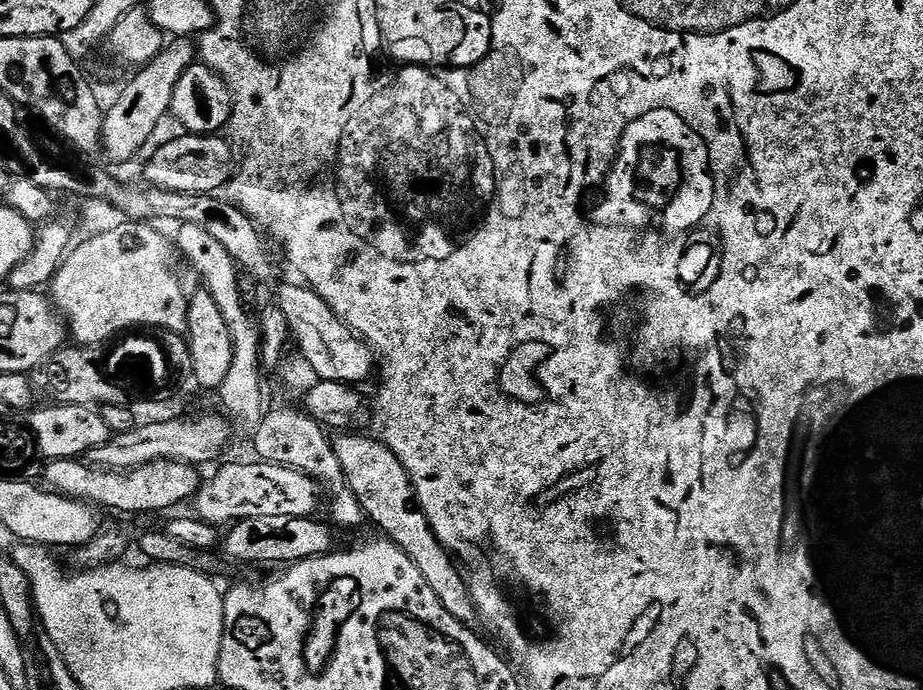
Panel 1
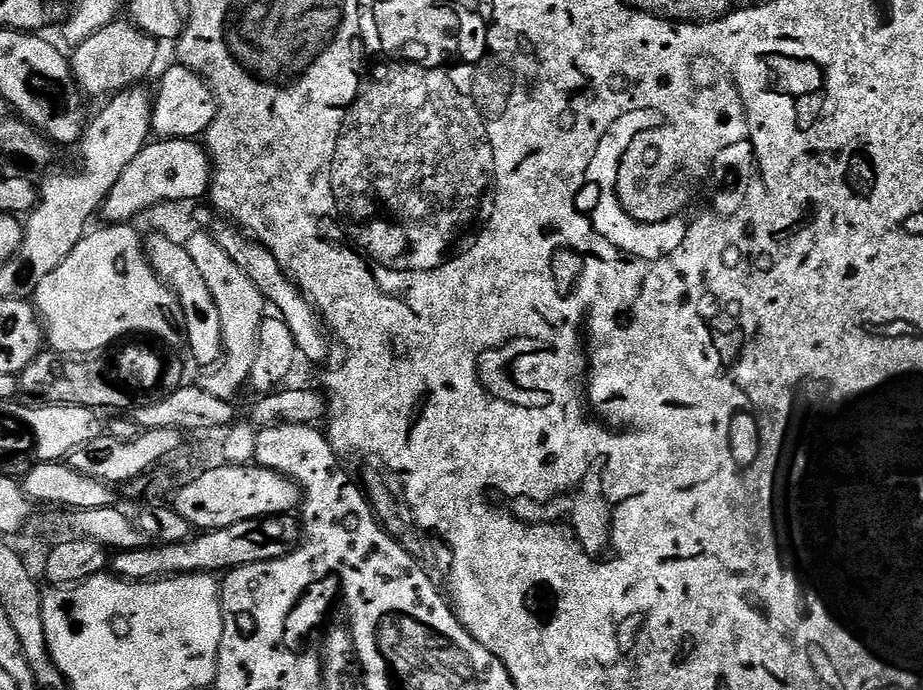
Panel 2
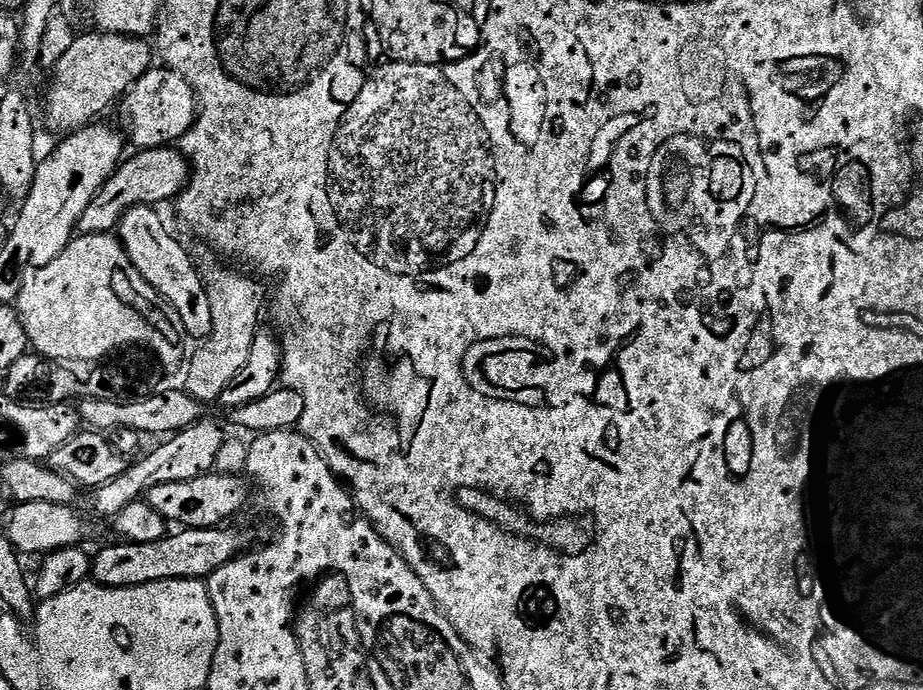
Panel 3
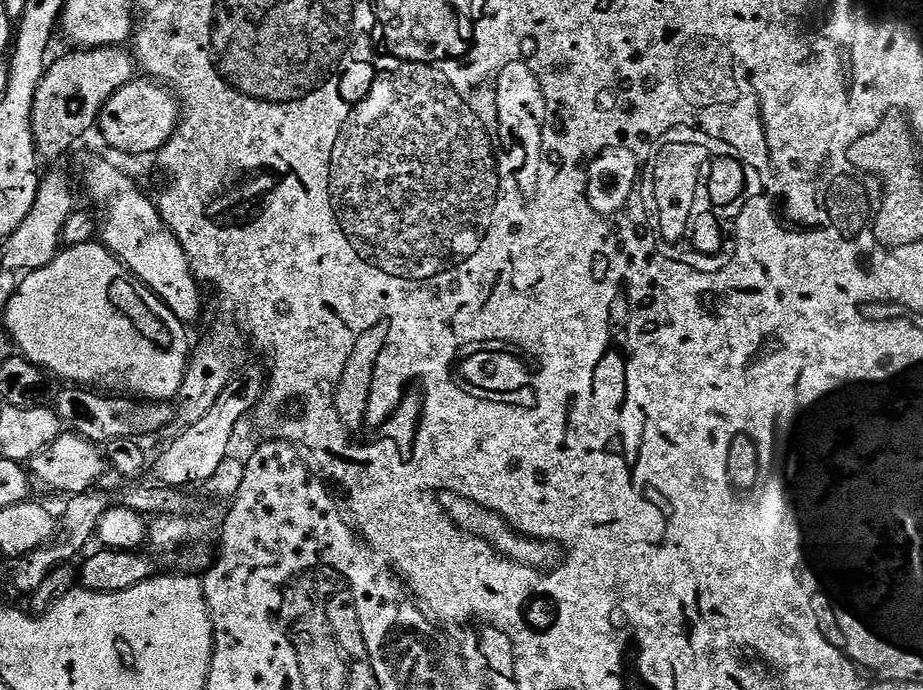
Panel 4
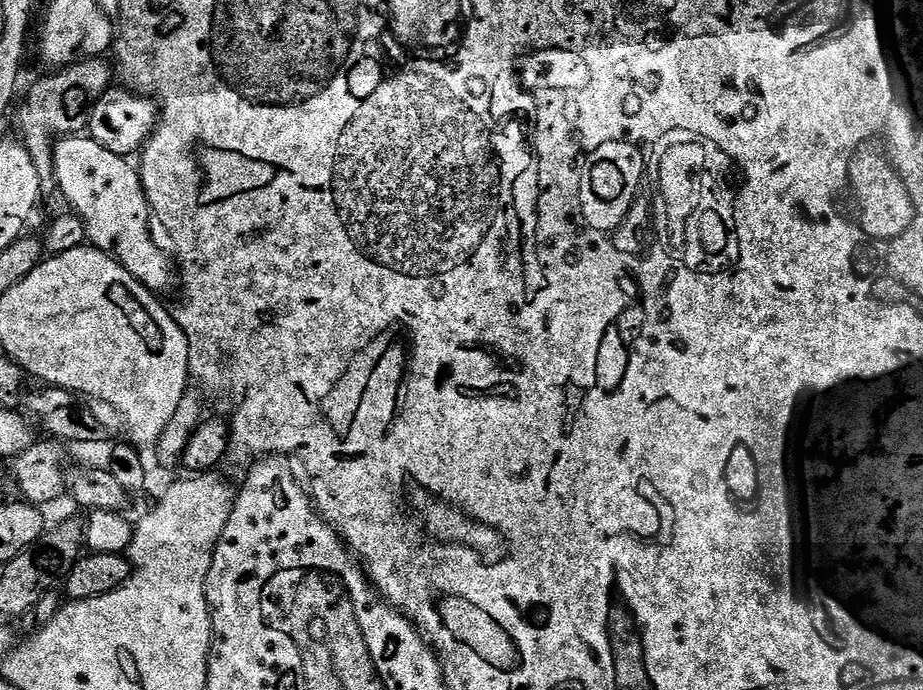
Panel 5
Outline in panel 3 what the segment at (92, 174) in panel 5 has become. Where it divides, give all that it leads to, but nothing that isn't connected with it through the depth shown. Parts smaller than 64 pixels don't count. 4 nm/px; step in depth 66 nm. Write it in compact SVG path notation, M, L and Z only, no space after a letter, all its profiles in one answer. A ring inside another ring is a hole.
M137 206L131 208L129 212L124 213L120 219L120 227L118 229L118 239L124 245L126 254L130 258L130 262L138 270L138 274L142 274L142 278L146 278L146 282L150 282L150 286L157 294L168 303L174 306L174 310L178 314L178 318L182 318L182 326L185 333L189 337L197 336L203 338L212 333L213 316L210 315L210 294L206 294L206 286L200 277L200 271L196 269L196 262L192 258L191 251L186 247L183 248L170 233L164 229L164 220L159 216L157 209L152 206Z

